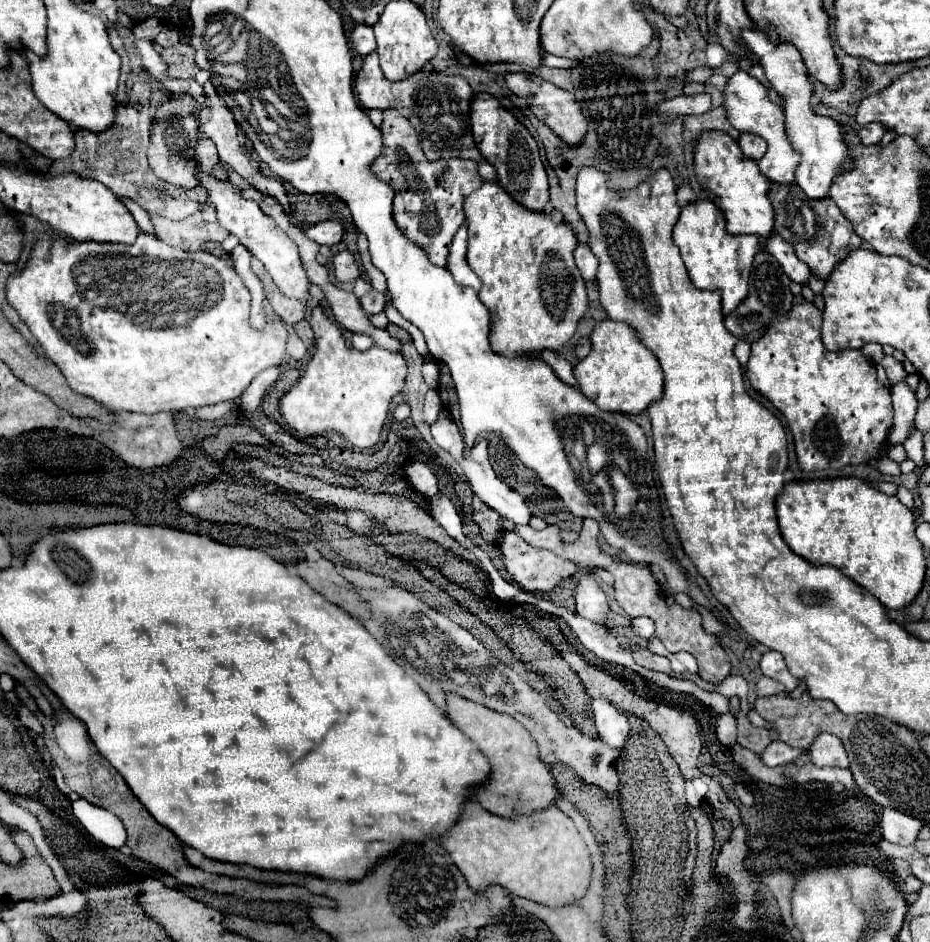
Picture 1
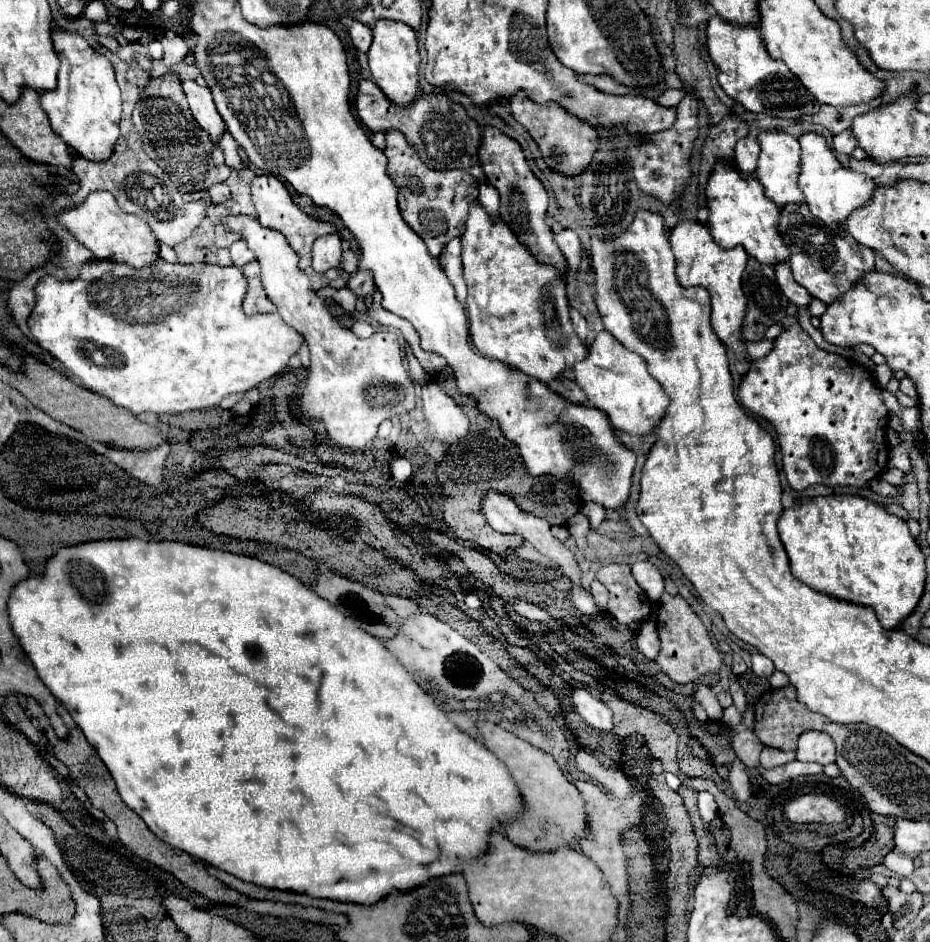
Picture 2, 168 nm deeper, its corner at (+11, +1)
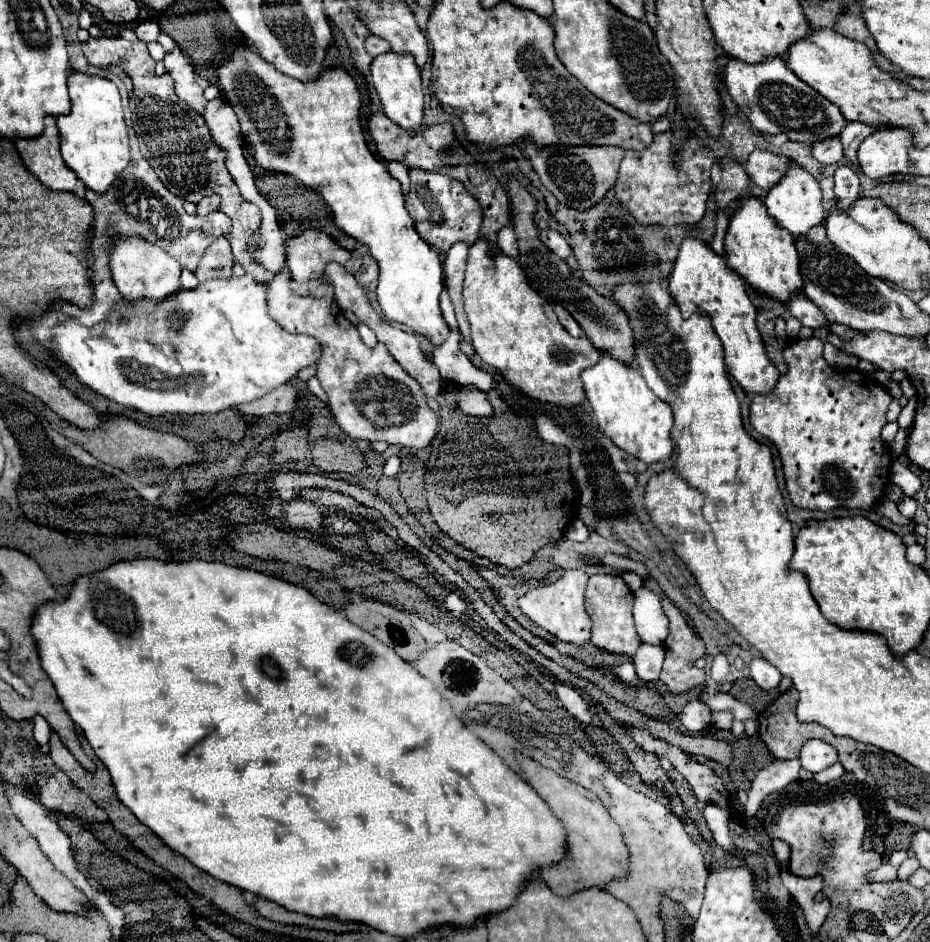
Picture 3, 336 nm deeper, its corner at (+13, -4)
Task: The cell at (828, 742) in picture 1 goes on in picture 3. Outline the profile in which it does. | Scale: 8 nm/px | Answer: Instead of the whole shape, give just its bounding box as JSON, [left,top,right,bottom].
[801,740,837,772]

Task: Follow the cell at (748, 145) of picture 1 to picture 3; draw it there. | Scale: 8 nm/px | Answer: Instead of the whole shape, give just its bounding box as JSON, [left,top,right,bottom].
[745,150,791,190]

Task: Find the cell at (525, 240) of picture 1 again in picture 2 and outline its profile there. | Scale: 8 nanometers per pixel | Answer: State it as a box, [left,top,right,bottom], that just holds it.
[461,201,587,383]

